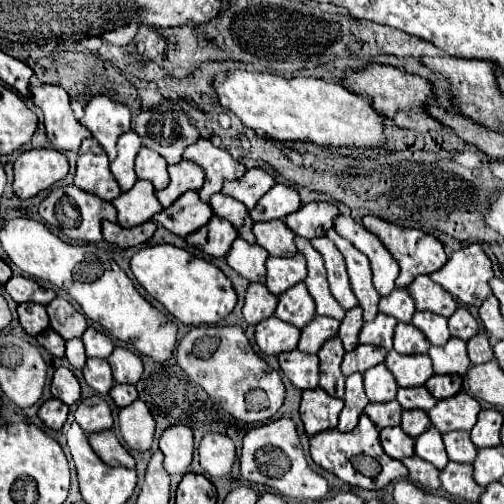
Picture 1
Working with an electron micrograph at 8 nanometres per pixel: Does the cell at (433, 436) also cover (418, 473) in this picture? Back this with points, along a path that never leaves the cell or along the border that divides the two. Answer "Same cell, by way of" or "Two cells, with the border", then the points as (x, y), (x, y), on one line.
Two cells, with the border (414, 454), (417, 455), (417, 457), (424, 459), (426, 462), (432, 463), (433, 465), (435, 465), (435, 467), (437, 467), (437, 469), (440, 470)

